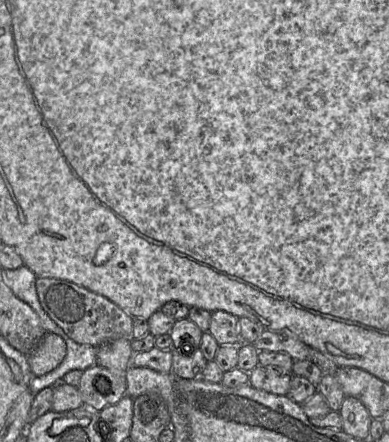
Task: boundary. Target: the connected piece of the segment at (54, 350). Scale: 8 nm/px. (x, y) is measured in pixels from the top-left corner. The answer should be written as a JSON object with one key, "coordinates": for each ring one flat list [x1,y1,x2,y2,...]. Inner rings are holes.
{"coordinates":[[46,333,27,360,34,376,45,375,57,368,67,353,64,340,53,333]]}

